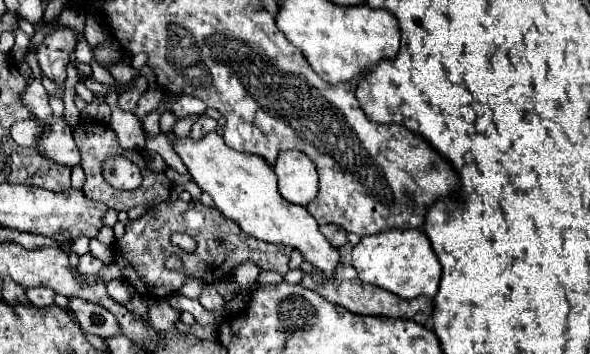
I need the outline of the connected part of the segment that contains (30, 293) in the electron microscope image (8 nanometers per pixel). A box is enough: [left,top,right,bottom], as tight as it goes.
[27,288,55,306]

